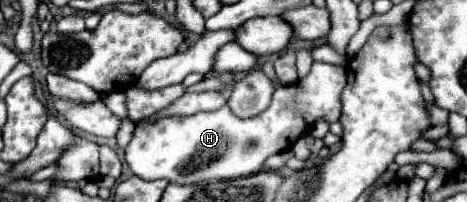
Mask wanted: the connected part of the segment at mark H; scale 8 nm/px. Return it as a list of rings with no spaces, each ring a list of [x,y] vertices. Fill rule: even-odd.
[[[313,62],[309,74],[295,84],[279,86],[273,92],[271,106],[259,116],[241,120],[227,106],[215,112],[195,116],[171,116],[155,122],[139,122],[125,148],[125,160],[131,172],[143,180],[167,180],[189,186],[209,180],[233,180],[257,174],[263,162],[295,146],[319,120],[331,124],[341,116],[341,90],[345,86],[345,68]]]

